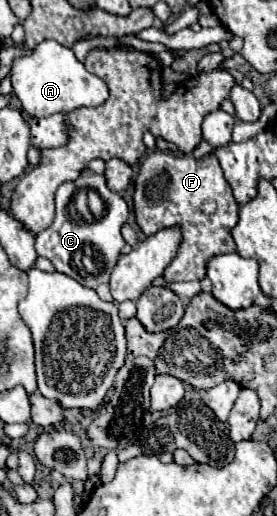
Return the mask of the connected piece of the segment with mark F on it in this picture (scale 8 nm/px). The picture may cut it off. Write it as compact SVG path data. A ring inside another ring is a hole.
M150 151L140 165L138 179L144 185L144 183L148 183L156 177L166 179L170 183L168 193L158 203L150 203L144 197L144 193L142 193L142 197L134 195L136 223L138 223L138 227L142 229L144 235L154 235L154 233L158 233L160 229L166 229L166 227L178 227L180 229L182 241L180 241L178 253L162 275L168 283L202 279L204 273L206 273L206 261L212 255L232 253L236 249L236 245L230 237L230 229L238 221L238 203L232 197L232 187L224 179L222 169L220 169L214 153L210 153L202 159L194 159L192 155L188 155L188 157L178 155L176 157L176 155L170 155L170 153L164 153L164 151ZM208 199L216 203L214 213L204 213L202 211L202 203L208 201Z

